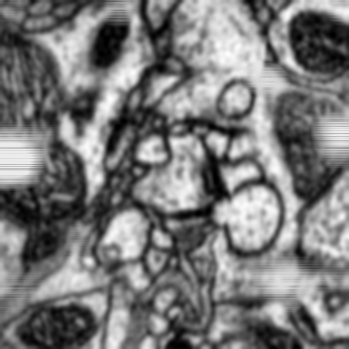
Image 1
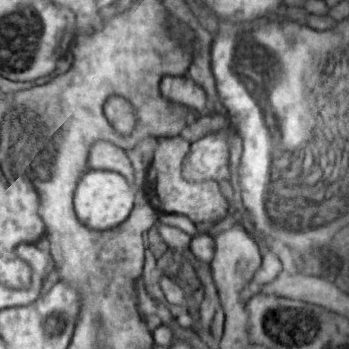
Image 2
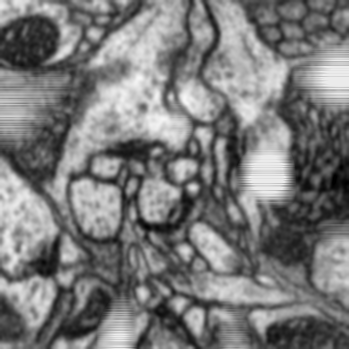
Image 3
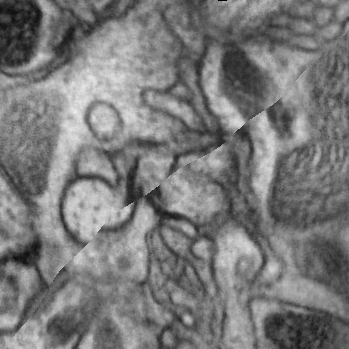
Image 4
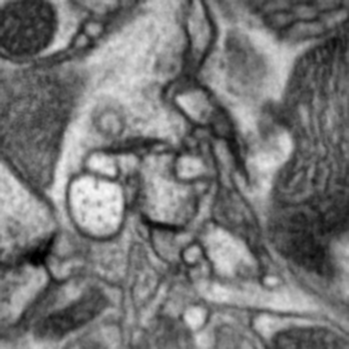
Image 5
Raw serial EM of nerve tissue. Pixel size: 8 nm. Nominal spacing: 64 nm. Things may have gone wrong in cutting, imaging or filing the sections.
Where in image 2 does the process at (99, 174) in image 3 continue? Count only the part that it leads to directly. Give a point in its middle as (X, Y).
(106, 156)

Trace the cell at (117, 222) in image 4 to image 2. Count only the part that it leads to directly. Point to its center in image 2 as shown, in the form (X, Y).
(104, 201)

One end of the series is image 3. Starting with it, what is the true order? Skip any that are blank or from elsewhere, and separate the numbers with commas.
3, 5, 1, 4, 2

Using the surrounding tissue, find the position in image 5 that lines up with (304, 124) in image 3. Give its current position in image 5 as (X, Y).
(304, 131)

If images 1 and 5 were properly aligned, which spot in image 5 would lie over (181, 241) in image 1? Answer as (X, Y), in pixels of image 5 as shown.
(175, 254)

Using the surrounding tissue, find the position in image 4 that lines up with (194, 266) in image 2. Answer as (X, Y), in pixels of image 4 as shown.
(196, 268)

